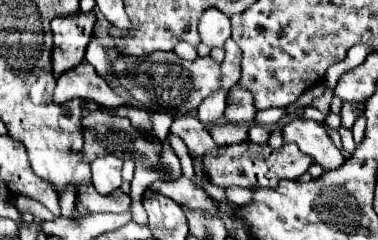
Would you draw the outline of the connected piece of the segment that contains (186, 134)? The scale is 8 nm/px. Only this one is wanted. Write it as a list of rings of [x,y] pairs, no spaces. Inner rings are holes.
[[[191,115],[177,117],[173,121],[173,125],[171,125],[171,133],[175,133],[177,137],[181,137],[185,141],[185,145],[193,153],[197,153],[199,157],[203,157],[203,151],[209,151],[209,149],[215,147],[215,141],[207,133],[205,125],[197,117],[191,117]]]

